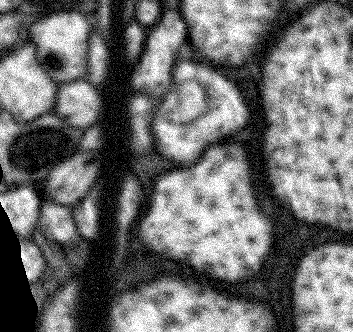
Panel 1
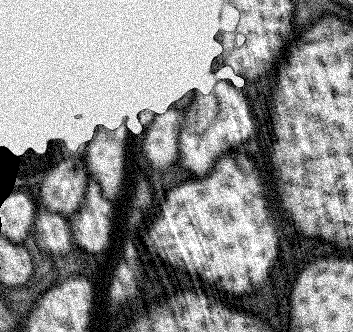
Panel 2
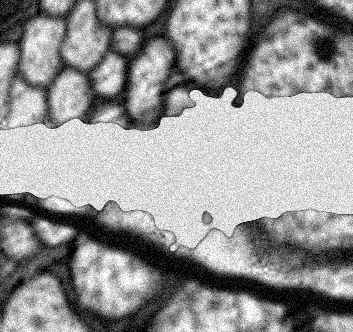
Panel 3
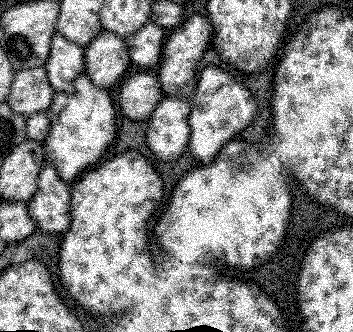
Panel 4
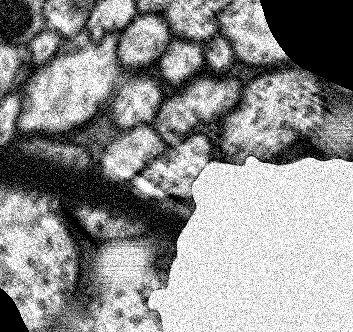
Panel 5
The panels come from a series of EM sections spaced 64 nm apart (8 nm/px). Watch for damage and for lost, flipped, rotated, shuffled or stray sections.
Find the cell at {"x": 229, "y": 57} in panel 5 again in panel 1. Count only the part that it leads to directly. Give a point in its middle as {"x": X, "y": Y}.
{"x": 147, "y": 11}

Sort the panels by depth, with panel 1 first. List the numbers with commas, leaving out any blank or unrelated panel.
1, 2, 3, 4, 5

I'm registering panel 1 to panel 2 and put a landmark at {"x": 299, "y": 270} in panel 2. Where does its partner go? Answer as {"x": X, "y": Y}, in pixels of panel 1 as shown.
{"x": 300, "y": 256}

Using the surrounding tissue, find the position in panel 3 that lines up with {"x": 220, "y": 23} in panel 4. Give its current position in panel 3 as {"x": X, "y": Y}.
{"x": 182, "y": 45}

